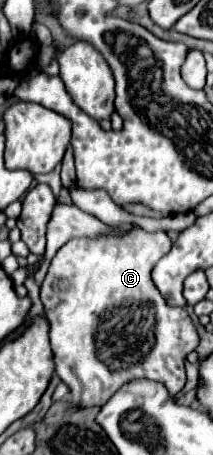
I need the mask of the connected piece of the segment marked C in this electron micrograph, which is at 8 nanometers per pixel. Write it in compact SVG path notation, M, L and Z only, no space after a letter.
M131 227L125 233L99 235L89 239L67 241L51 259L49 271L39 287L45 307L45 317L51 323L51 347L55 355L55 373L71 387L69 399L77 407L103 405L107 399L131 379L153 379L163 383L171 395L177 395L185 385L185 355L197 343L197 331L187 311L167 305L151 279L153 265L171 249L171 239L165 231L145 231Z

